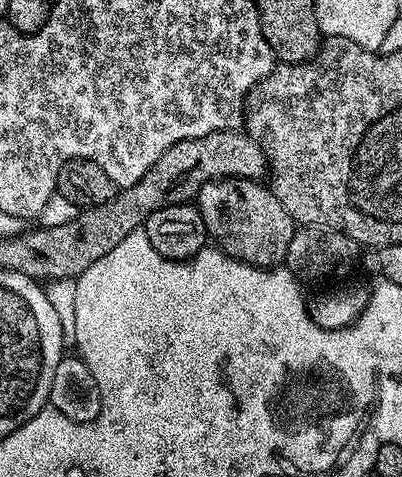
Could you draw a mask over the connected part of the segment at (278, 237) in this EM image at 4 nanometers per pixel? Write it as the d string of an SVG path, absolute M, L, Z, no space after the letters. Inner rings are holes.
M243 178L211 180L200 187L194 203L202 214L202 222L206 222L209 237L220 240L216 242L221 252L259 268L275 268L285 263L298 224L286 206L278 202L271 187L262 185L260 180Z

